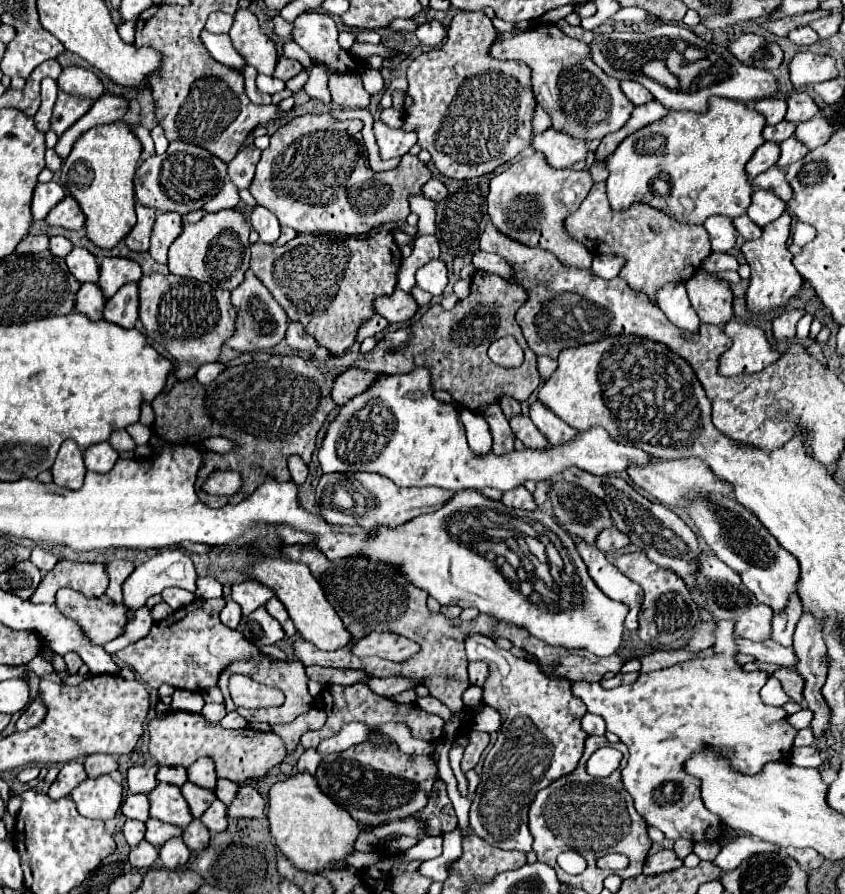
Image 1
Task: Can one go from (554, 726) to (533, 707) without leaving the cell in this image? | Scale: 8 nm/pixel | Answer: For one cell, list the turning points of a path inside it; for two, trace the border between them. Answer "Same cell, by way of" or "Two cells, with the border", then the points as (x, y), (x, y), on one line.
Same cell, by way of (539, 722)

